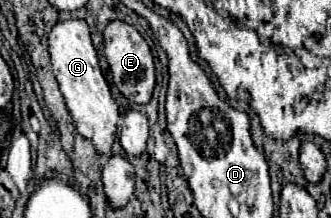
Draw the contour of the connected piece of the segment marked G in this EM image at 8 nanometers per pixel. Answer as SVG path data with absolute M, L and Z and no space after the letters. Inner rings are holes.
M84 20L58 22L48 34L48 50L52 72L60 84L60 92L76 130L94 144L94 150L98 154L110 154L118 130L118 104L110 94L106 78L102 76L98 56L90 40L88 24Z

